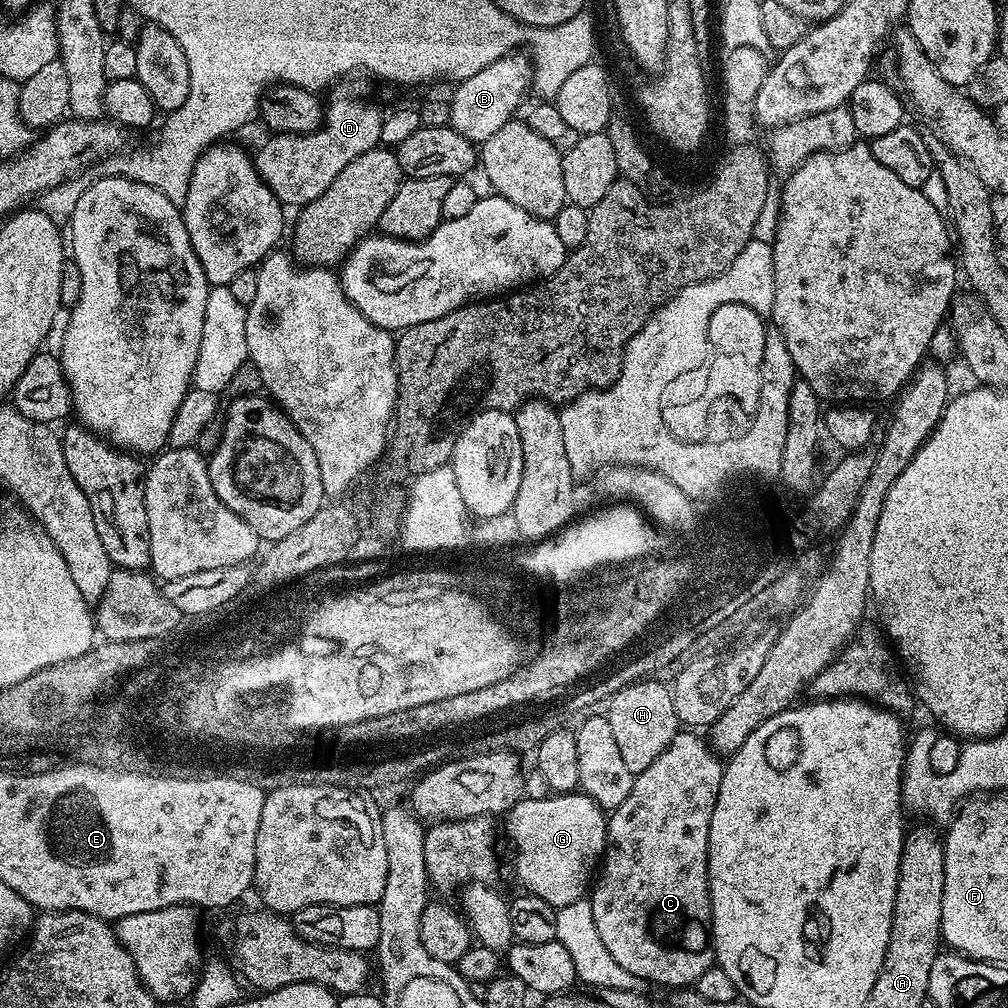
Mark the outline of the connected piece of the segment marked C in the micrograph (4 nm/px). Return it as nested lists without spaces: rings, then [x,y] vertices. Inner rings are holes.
[[[681,730],[676,733],[676,736],[670,742],[670,746],[666,746],[666,750],[662,754],[658,754],[658,758],[654,758],[654,762],[650,762],[650,766],[646,766],[646,770],[635,773],[636,781],[630,790],[630,795],[626,798],[626,802],[622,802],[622,806],[611,809],[610,815],[607,817],[608,821],[608,843],[604,846],[604,854],[602,863],[598,868],[598,875],[594,880],[594,887],[590,892],[590,899],[592,901],[592,909],[594,910],[594,926],[598,930],[599,936],[602,938],[606,950],[610,950],[610,955],[613,956],[614,962],[618,962],[618,966],[622,966],[622,970],[630,970],[630,974],[634,974],[642,982],[648,980],[652,984],[665,984],[668,990],[680,990],[685,986],[695,985],[698,978],[702,978],[702,974],[706,974],[706,970],[714,967],[714,957],[712,955],[712,911],[710,910],[710,894],[708,893],[708,839],[710,838],[710,818],[714,814],[714,802],[718,802],[718,790],[722,786],[722,774],[724,773],[724,764],[721,757],[717,756],[712,751],[711,743],[707,739],[704,740],[703,735],[697,734],[692,730]]]

